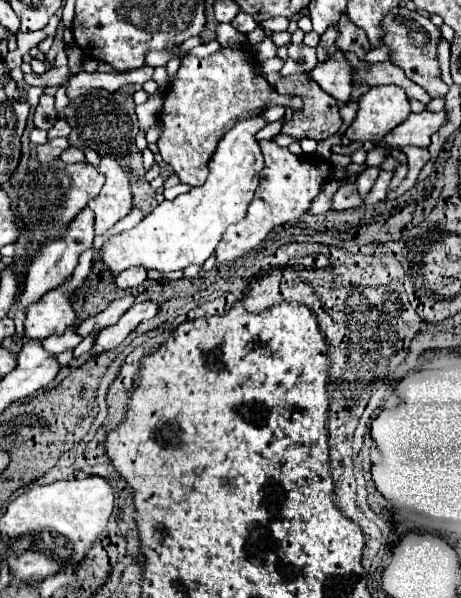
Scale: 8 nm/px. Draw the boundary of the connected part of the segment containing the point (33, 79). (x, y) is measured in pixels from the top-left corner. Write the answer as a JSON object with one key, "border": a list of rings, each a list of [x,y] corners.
{"border":[[[52,67],[46,73],[30,73],[26,75],[26,85],[62,85],[70,77],[70,67]]]}

